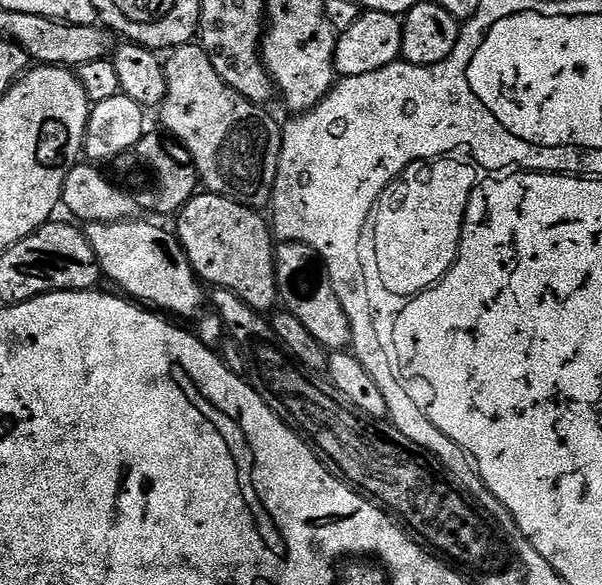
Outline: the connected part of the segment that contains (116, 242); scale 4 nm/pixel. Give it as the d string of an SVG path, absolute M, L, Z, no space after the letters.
M140 221L92 223L85 227L85 238L97 256L101 273L118 282L123 293L135 301L154 304L186 318L192 317L202 306L203 285L185 250L171 231Z

